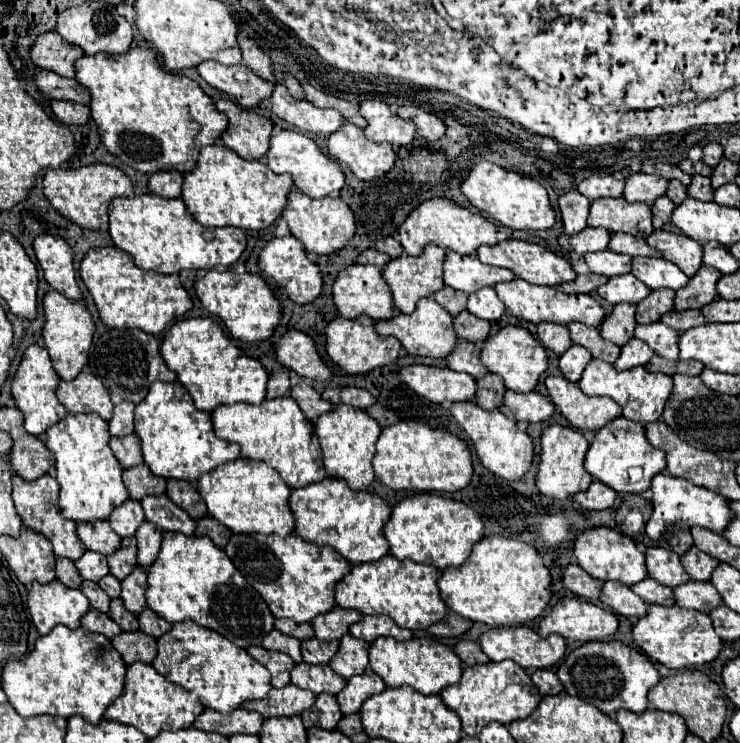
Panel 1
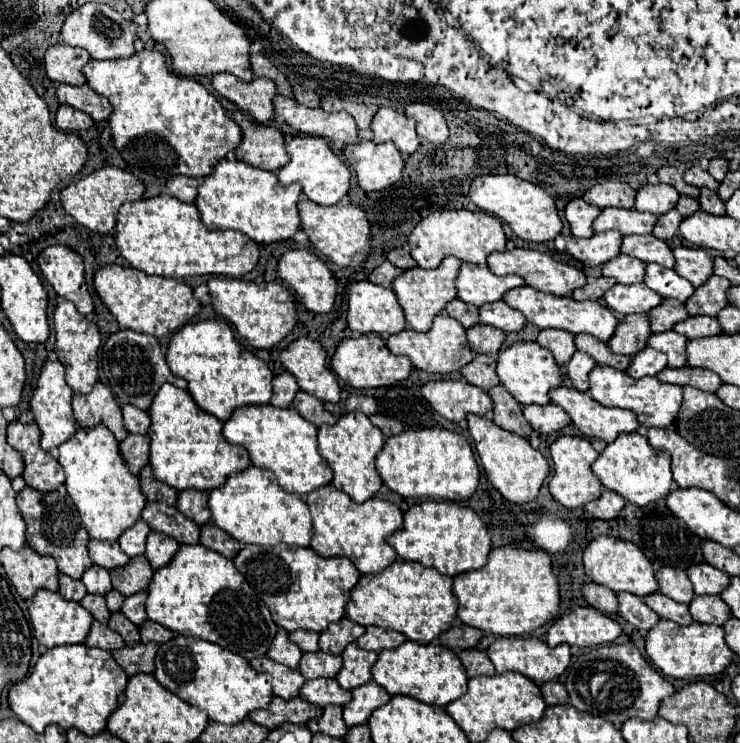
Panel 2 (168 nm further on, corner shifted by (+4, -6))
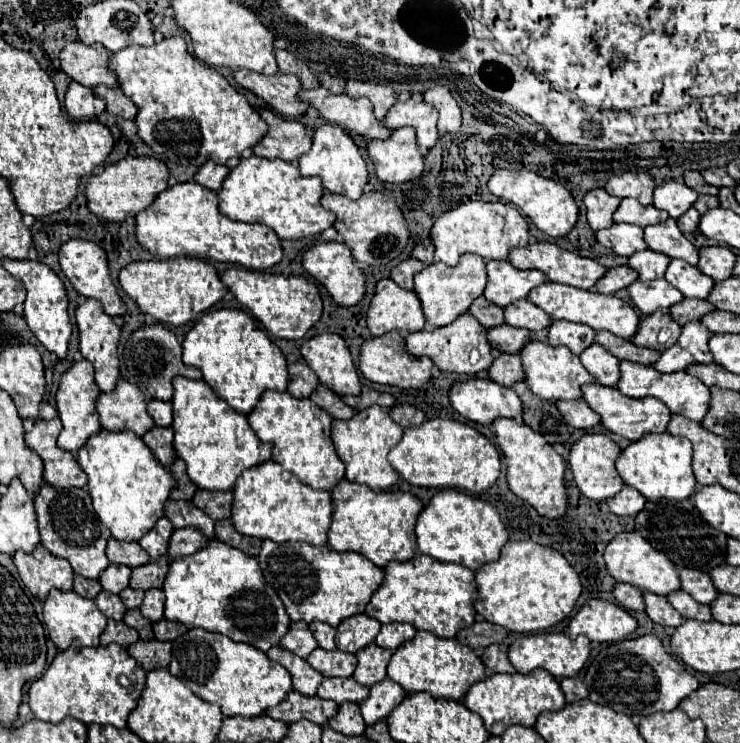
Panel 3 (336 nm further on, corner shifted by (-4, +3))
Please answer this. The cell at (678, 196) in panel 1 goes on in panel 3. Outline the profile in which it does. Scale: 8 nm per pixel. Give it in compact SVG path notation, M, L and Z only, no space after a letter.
M699 194L697 202L693 204L693 208L695 208L699 214L705 214L705 212L711 210L713 206L719 206L719 198L717 198L717 196L707 196L707 194Z

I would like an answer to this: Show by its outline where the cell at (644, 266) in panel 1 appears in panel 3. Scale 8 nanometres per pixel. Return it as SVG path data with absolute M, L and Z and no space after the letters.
M671 260L669 270L665 272L665 280L673 284L685 298L707 298L713 288L713 280L705 276L699 268L689 266L681 260Z

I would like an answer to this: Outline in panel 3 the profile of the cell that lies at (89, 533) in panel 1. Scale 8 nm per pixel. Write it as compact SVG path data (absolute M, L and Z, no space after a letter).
M109 538L107 542L107 558L113 564L123 564L129 568L147 564L151 560L149 554L137 542L117 542L115 538Z

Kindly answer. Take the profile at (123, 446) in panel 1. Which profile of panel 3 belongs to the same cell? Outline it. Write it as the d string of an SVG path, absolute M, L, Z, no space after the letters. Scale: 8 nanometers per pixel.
M153 426L145 436L141 436L143 442L151 448L153 456L157 458L157 462L165 468L169 468L169 464L175 460L175 450L173 450L173 430L167 426Z

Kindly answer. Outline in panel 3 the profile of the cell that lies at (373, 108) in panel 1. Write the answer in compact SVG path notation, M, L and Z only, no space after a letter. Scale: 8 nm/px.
M415 100L397 102L383 120L383 124L389 130L401 126L413 126L417 132L417 146L421 150L429 150L437 142L439 134L435 122L437 122L437 110L425 102L415 102Z

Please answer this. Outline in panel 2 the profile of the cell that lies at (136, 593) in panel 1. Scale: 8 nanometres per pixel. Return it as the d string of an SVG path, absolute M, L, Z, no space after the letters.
M141 591L137 595L131 595L125 599L123 603L123 613L129 617L131 623L135 625L141 625L145 619L147 619L147 613L145 613L145 601L147 601L147 593Z

